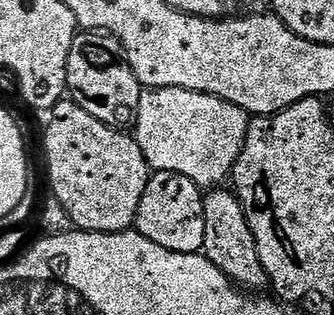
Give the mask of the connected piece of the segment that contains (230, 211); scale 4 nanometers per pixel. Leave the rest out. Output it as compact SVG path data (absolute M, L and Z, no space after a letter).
M212 188L209 189L207 193L204 194L204 215L206 216L206 240L204 241L204 249L202 253L204 257L209 258L212 261L212 263L214 263L216 267L218 267L218 269L220 269L220 271L223 272L225 276L227 276L233 284L249 292L263 291L260 289L262 289L263 286L267 287L269 285L268 274L262 268L262 260L258 256L258 244L254 244L254 232L250 232L250 224L246 220L246 212L242 208L242 204L240 203L239 198L236 197L235 193L233 193L231 189L228 190L224 189L228 188Z

